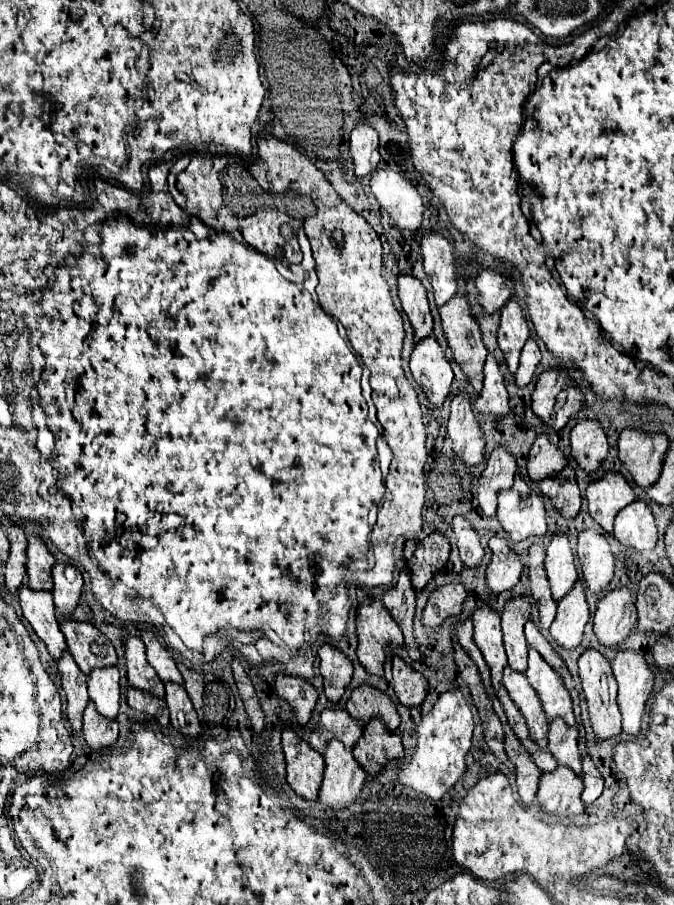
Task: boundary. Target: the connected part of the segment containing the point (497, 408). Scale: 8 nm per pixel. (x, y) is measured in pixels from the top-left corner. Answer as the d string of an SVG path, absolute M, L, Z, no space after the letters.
M488 355L484 363L484 389L478 395L474 409L486 417L498 419L508 415L508 391L504 385L504 375L498 361Z

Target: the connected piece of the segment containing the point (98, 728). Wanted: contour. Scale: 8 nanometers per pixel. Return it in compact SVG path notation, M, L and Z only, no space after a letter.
M88 703L86 711L84 711L84 727L82 727L84 739L92 749L102 749L102 747L110 747L116 743L118 739L118 723L112 719L104 719L102 715L98 715L96 707L92 703Z

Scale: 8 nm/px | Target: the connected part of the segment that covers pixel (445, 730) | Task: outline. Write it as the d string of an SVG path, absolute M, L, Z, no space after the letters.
M454 689L450 693L442 693L440 699L434 703L430 715L422 719L418 725L418 747L416 753L408 763L400 765L398 779L402 785L412 787L418 793L424 793L426 797L438 801L442 795L464 775L466 771L466 753L470 749L472 741L472 711L460 693L460 689Z

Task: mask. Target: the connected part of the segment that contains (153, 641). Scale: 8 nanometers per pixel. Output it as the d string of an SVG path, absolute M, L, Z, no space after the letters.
M144 631L142 633L142 643L146 645L146 657L148 657L148 663L156 669L158 677L164 681L164 683L178 683L182 685L182 675L174 663L174 659L170 657L170 653L160 645L160 641L156 639L156 635L152 631Z

